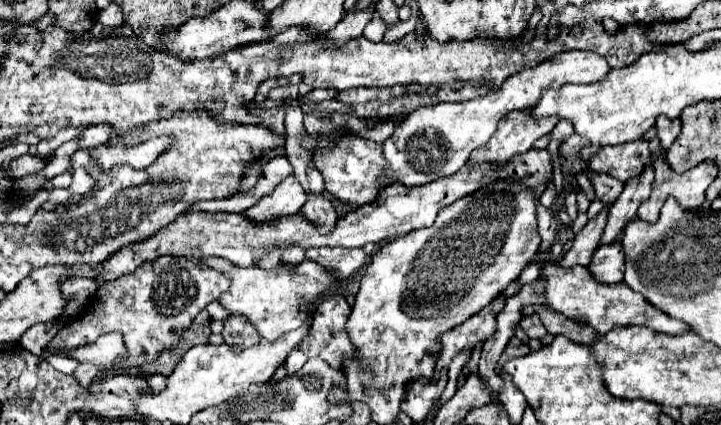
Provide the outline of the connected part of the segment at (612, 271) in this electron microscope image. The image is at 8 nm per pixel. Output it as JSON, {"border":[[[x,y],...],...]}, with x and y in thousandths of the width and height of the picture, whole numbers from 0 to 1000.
{"border":[[[850,567],[845,576],[828,581],[828,591],[820,605],[817,638],[834,666],[861,666],[867,642],[867,600],[861,567]]]}

